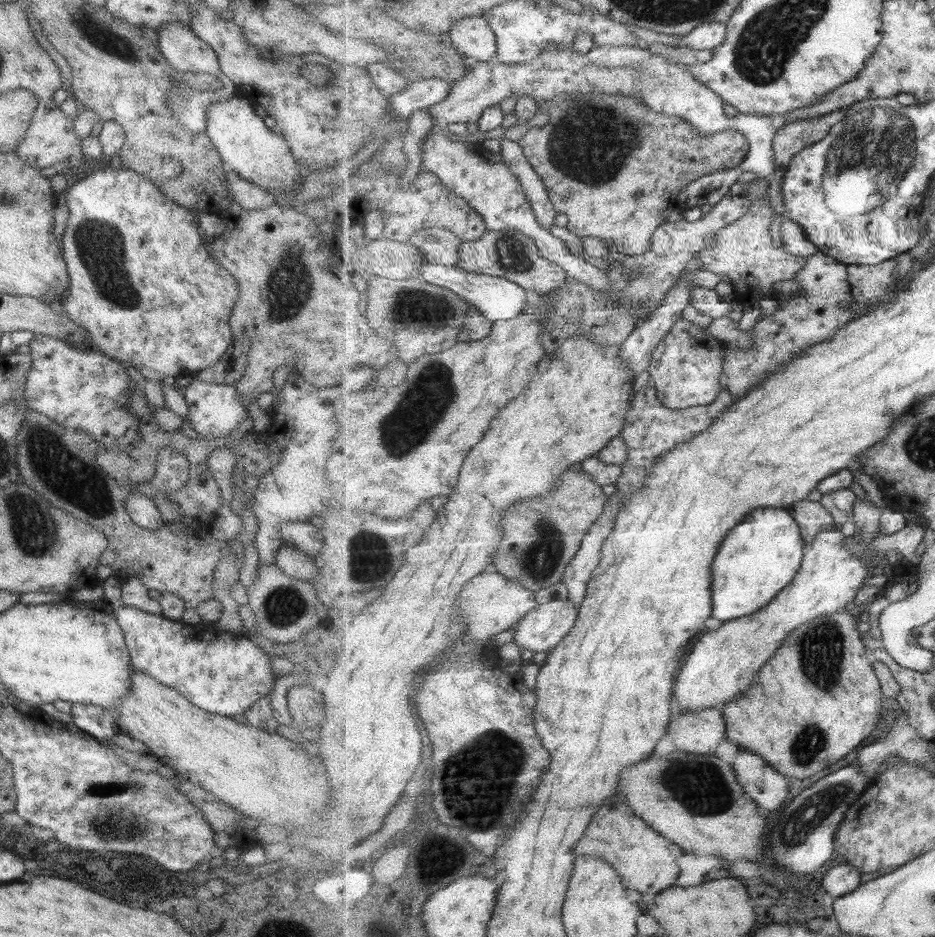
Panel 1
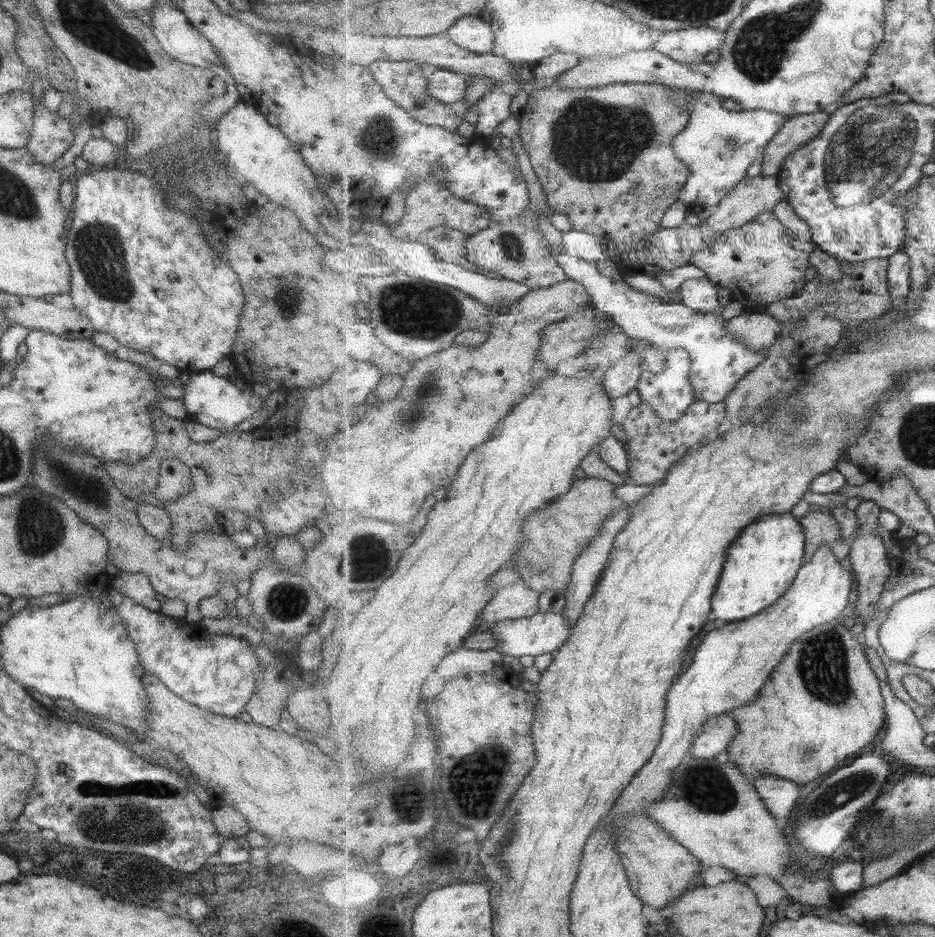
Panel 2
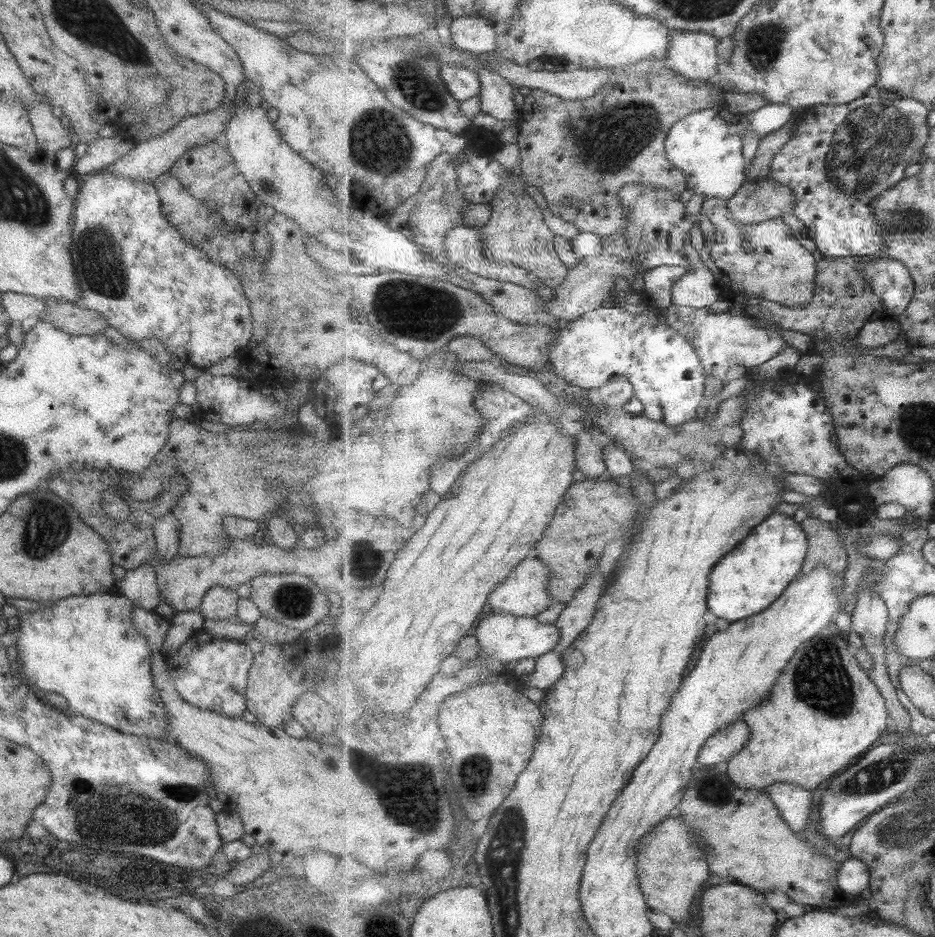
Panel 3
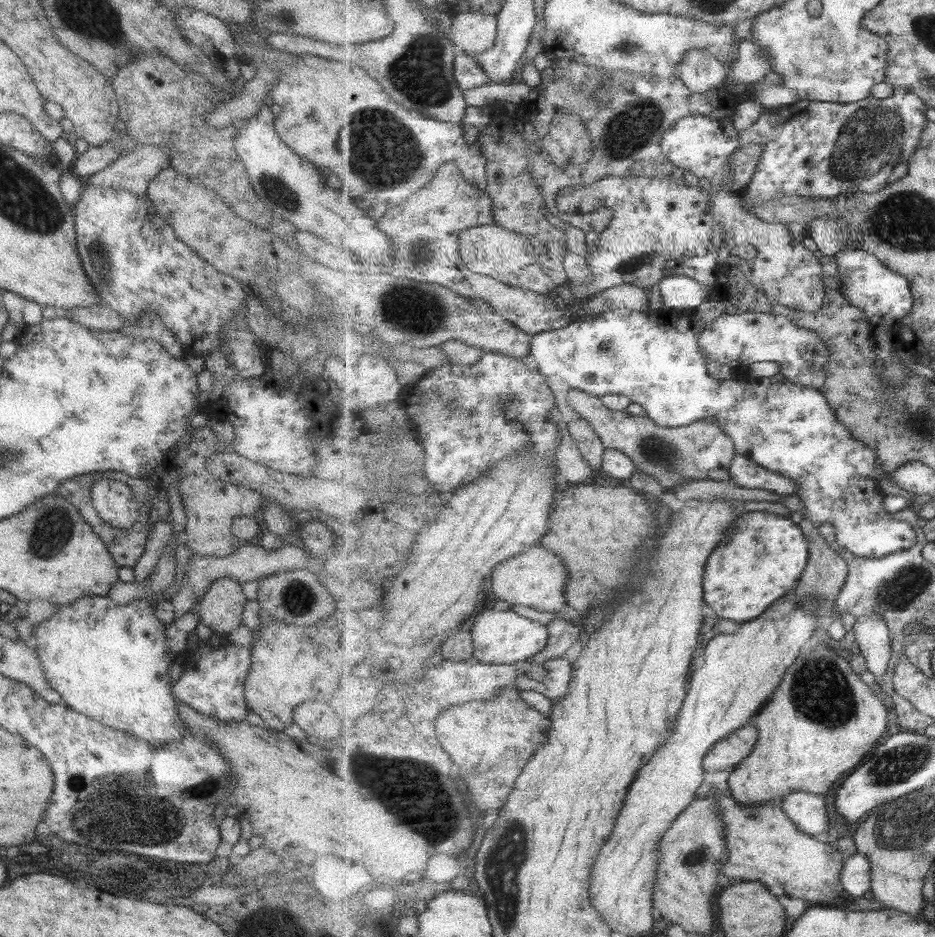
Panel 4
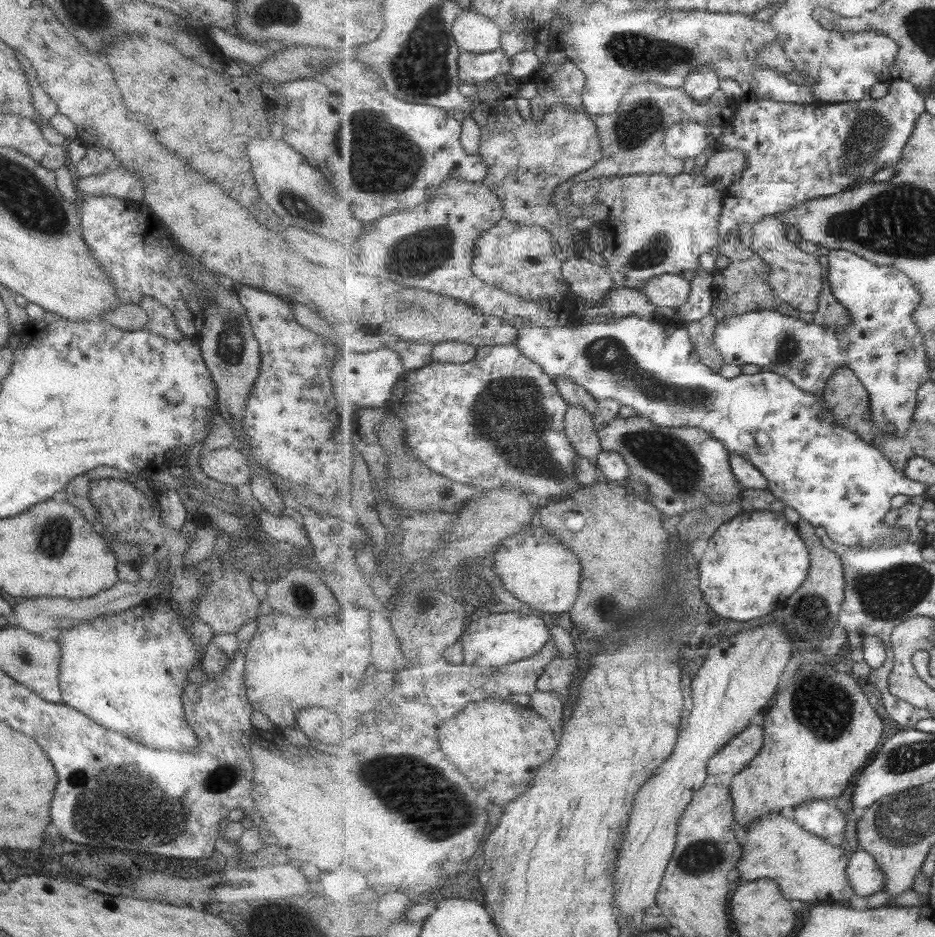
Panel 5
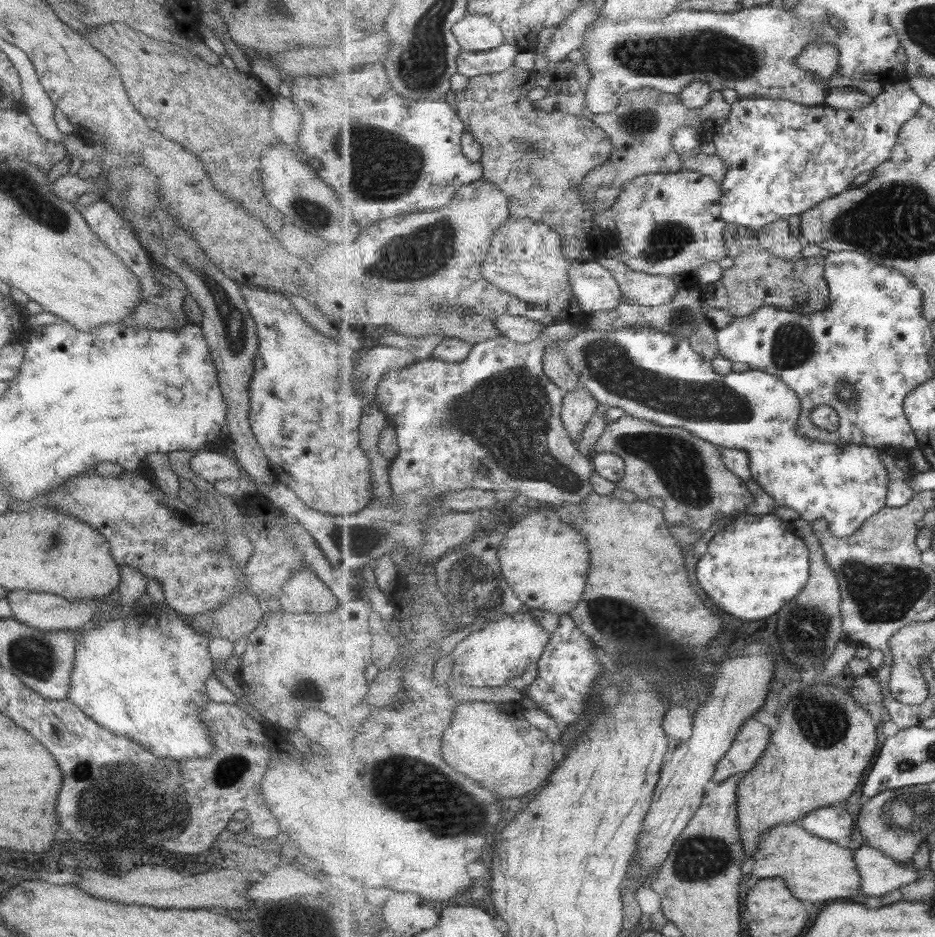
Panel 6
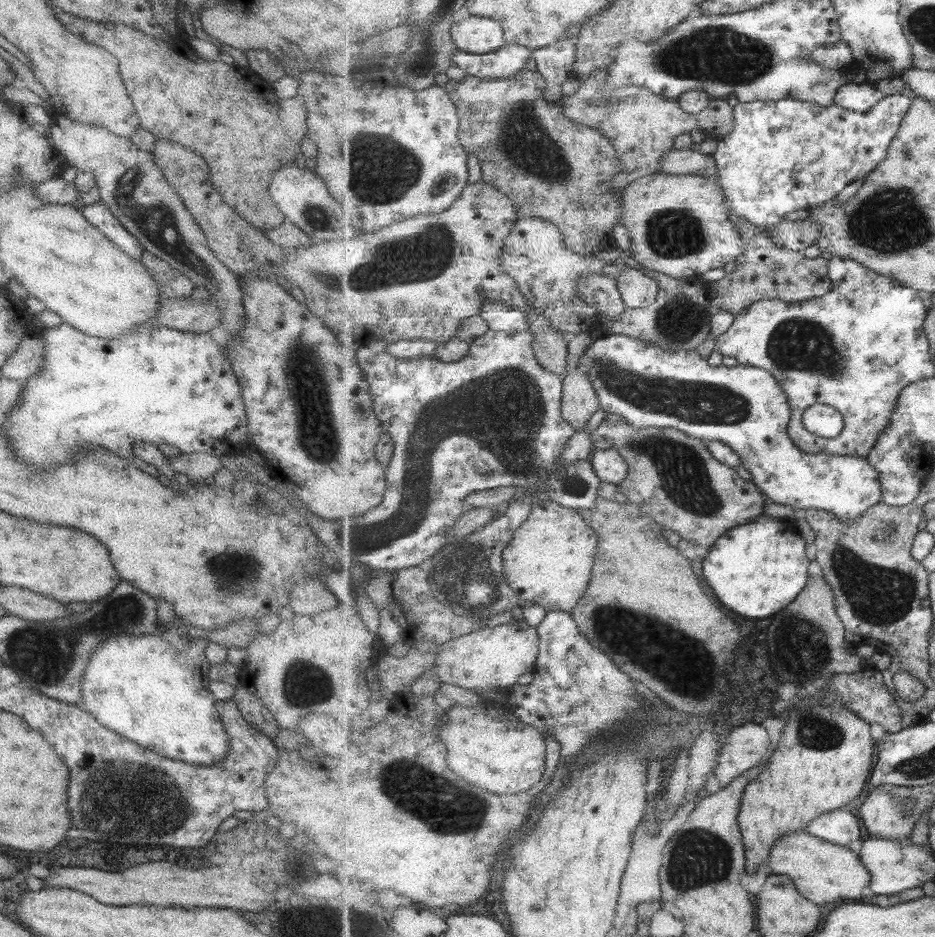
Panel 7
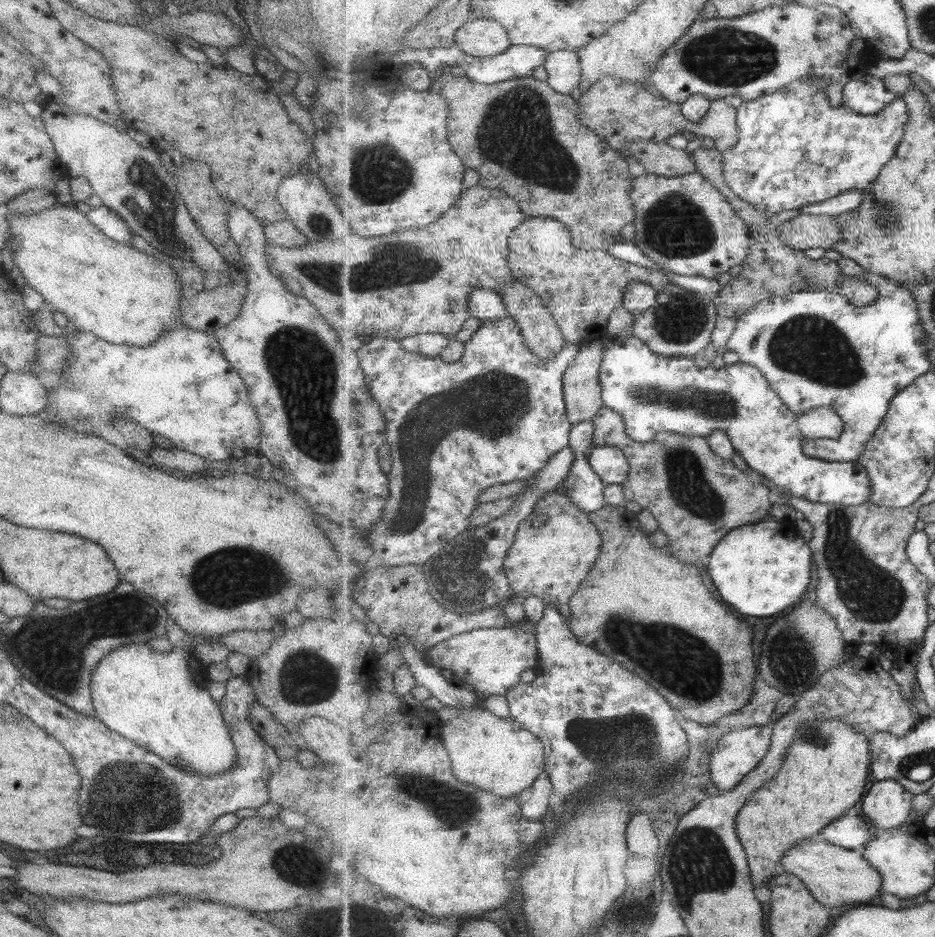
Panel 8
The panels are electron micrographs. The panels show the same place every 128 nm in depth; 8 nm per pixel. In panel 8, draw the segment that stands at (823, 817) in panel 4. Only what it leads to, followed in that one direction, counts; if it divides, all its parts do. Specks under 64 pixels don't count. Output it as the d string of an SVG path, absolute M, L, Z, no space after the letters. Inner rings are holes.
M853 812L848 813L831 823L829 828L824 828L823 836L831 844L849 848L849 850L863 851L868 844L876 837L869 830L869 824L859 818Z

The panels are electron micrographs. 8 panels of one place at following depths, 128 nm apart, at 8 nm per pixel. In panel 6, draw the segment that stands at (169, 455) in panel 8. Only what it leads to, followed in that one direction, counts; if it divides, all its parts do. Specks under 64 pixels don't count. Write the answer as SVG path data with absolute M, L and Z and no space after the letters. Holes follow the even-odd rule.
M199 450L188 460L191 470L203 480L214 483L216 480L240 477L238 461L235 463L226 455L213 450Z

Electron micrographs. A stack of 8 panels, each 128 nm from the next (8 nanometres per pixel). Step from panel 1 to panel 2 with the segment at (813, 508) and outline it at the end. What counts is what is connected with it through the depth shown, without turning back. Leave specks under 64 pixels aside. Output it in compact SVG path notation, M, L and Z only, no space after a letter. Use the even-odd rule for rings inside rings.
M809 511L801 521L806 530L806 561L810 561L821 547L829 545L838 560L848 562L854 539L847 542L833 514Z

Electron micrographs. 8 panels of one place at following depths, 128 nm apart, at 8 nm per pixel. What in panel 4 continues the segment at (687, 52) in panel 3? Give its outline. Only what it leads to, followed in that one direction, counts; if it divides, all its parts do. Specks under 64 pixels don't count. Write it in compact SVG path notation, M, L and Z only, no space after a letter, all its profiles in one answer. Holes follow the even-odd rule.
M694 48L684 58L679 68L679 78L691 92L706 94L725 85L729 68L719 62L710 52Z

